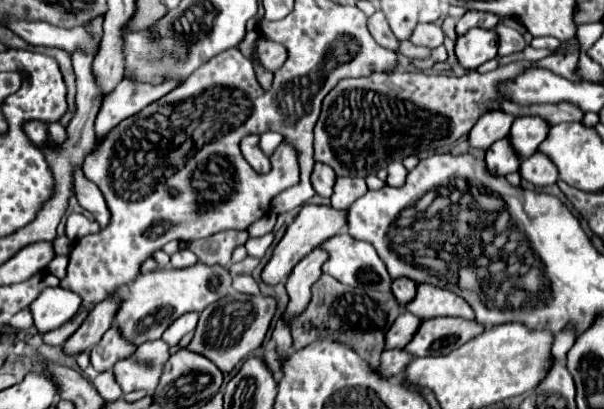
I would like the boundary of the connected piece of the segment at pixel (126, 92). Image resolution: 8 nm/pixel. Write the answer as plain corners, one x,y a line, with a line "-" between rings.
123,79
115,93
111,97
103,99
103,105
95,119
95,139
103,141
111,129
115,129
123,119
139,113
143,107
147,107
151,101
157,101
159,97
167,95
177,81
167,81
163,85
151,87
143,83
131,83
129,79

